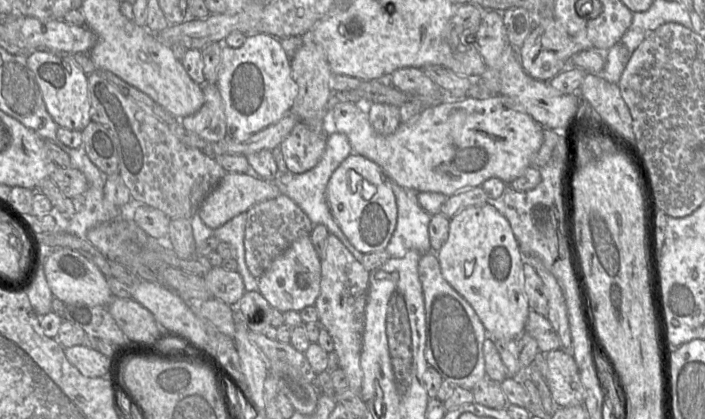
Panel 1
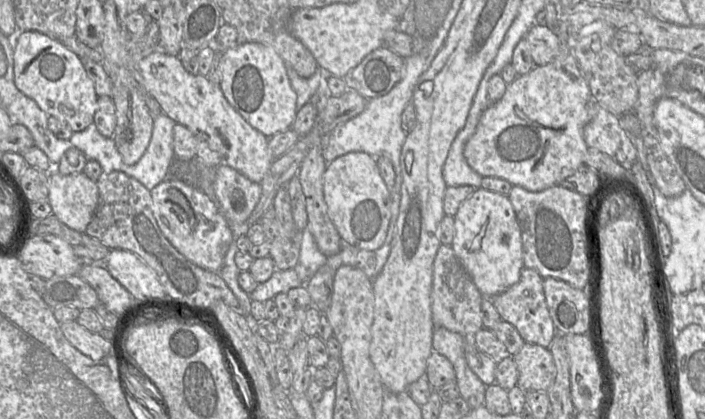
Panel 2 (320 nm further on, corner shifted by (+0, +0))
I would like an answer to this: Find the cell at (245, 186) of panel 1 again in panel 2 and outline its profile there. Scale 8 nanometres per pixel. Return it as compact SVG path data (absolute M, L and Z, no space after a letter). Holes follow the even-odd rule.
M349 152L327 164L323 194L328 215L343 242L369 251L376 251L383 245L391 218L391 196L375 157L365 152Z

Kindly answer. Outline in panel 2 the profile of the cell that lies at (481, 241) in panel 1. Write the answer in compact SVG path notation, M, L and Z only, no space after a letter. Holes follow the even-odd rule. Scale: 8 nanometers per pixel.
M476 189L459 206L454 227L451 247L483 297L495 297L519 280L524 267L521 229L508 195Z

